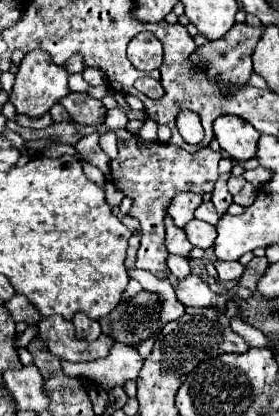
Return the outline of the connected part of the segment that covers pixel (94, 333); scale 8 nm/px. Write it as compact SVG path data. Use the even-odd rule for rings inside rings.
M77 313L77 315L73 317L73 325L75 325L75 335L77 335L79 339L93 341L93 339L97 339L97 337L101 335L99 323L93 321L93 319L89 319L89 317L83 315L83 313Z

